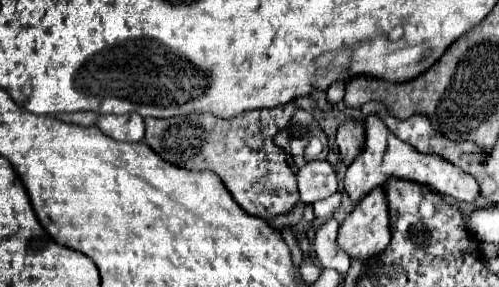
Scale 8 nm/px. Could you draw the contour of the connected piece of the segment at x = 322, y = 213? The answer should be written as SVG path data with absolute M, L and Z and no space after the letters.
M337 191L337 193L333 193L331 197L327 197L327 199L323 199L323 201L313 203L315 217L317 217L317 219L323 219L323 221L331 219L331 217L337 213L337 209L341 207L341 197L343 197L343 193L341 193L341 191Z

